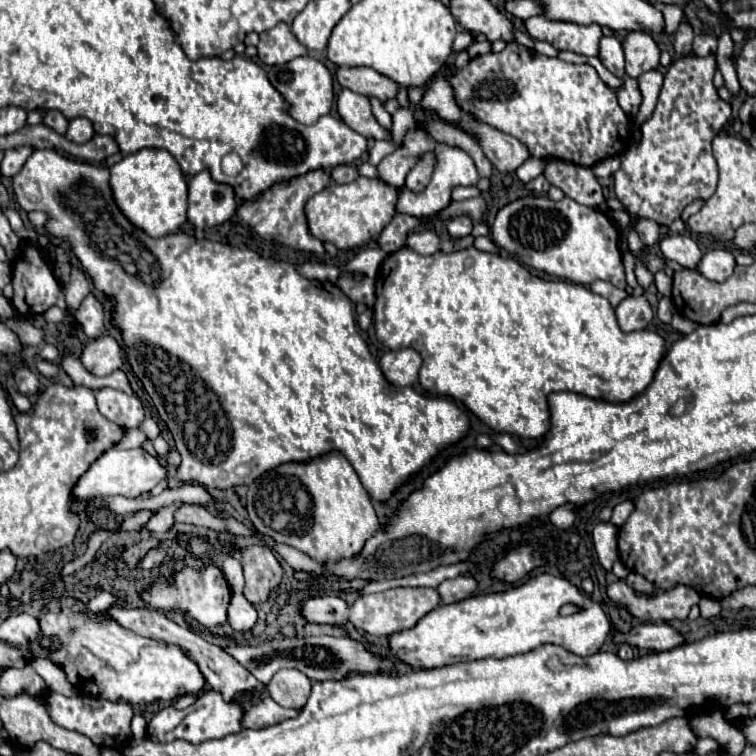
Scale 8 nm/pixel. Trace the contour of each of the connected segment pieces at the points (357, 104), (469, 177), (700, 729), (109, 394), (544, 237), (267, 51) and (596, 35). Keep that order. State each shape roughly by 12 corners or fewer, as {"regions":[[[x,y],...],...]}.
{"regions":[[[343,88],[337,112],[373,140],[393,140],[373,118],[367,96]],[[437,144],[437,164],[421,194],[407,188],[397,214],[419,218],[451,204],[457,186],[475,186],[479,172],[461,148]],[[719,710],[689,718],[697,738],[715,738],[729,754],[747,744]],[[113,388],[97,392],[105,418],[127,430],[141,426],[143,404]],[[527,196],[491,236],[515,260],[583,286],[627,286],[619,232],[567,196]],[[285,22],[263,32],[257,50],[269,66],[309,50]],[[525,20],[531,38],[557,50],[597,56],[601,26]]]}

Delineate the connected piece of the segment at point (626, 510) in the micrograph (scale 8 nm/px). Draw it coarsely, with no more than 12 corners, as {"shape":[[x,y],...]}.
{"shape":[[631,500],[617,504],[611,524],[621,528],[633,510]]}

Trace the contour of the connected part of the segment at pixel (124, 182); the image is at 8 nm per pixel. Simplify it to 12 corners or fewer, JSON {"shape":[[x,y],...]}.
{"shape":[[165,150],[111,166],[123,216],[153,238],[187,220],[187,182]]}

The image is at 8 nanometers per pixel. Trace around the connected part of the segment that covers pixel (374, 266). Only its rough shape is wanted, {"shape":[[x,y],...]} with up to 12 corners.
{"shape":[[361,250],[349,264],[349,272],[375,278],[385,260],[383,250]]}

